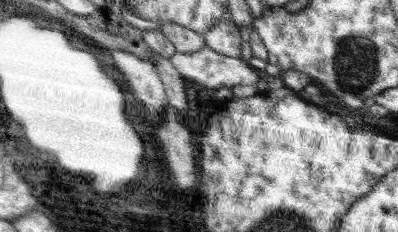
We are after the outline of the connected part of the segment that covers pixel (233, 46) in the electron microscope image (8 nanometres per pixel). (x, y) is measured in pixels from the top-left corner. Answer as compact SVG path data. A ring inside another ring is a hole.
M220 19L214 27L203 34L205 46L228 57L240 58L240 28L232 19Z

